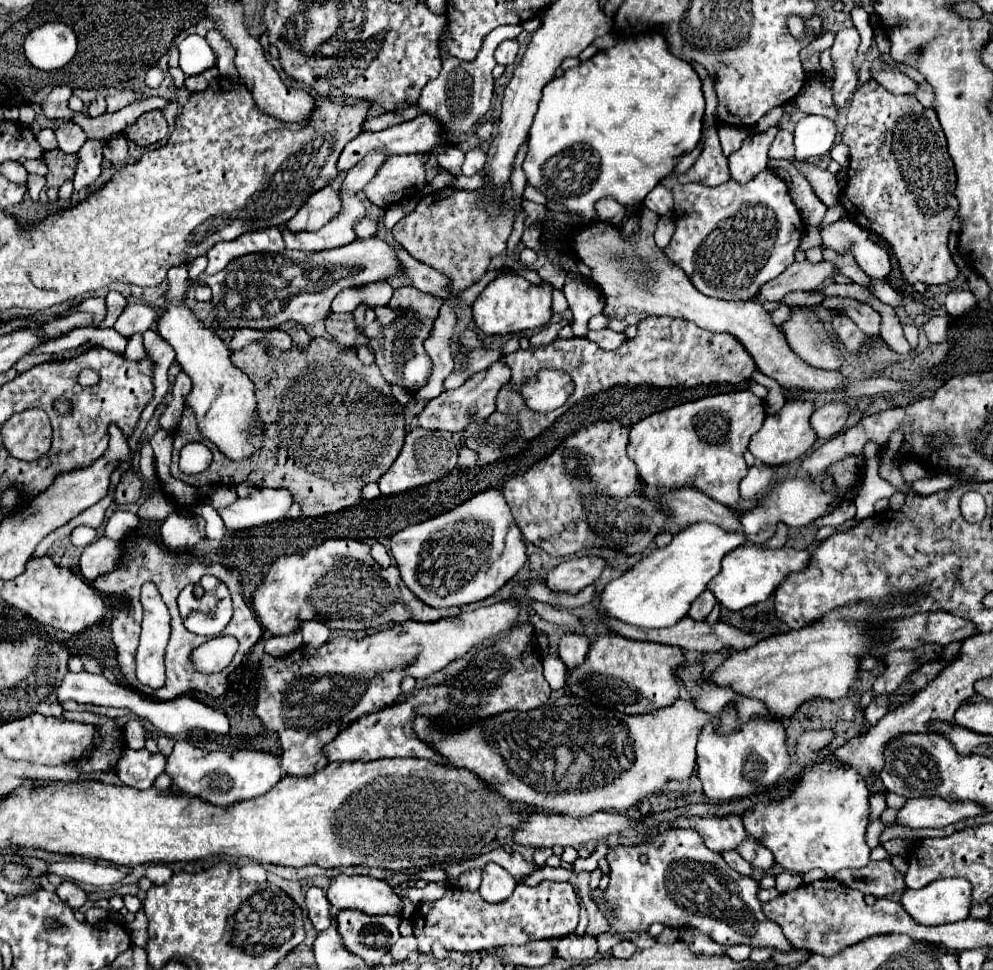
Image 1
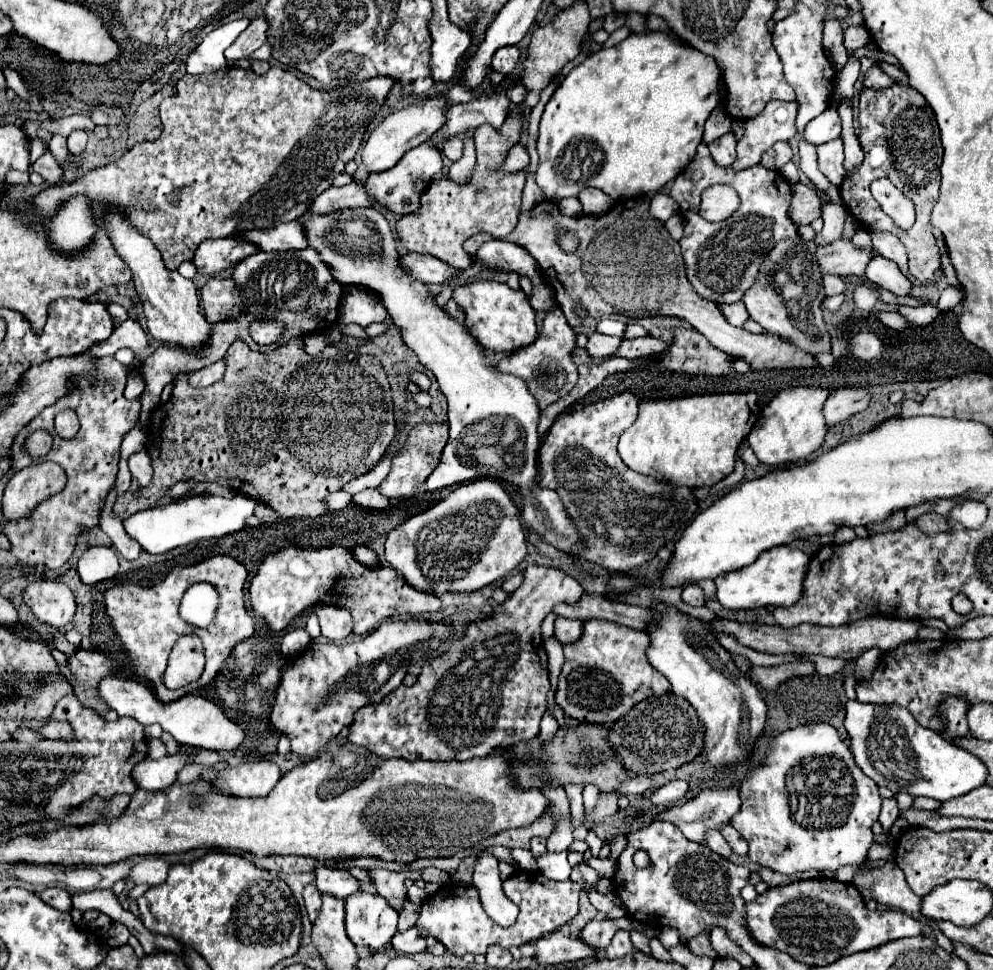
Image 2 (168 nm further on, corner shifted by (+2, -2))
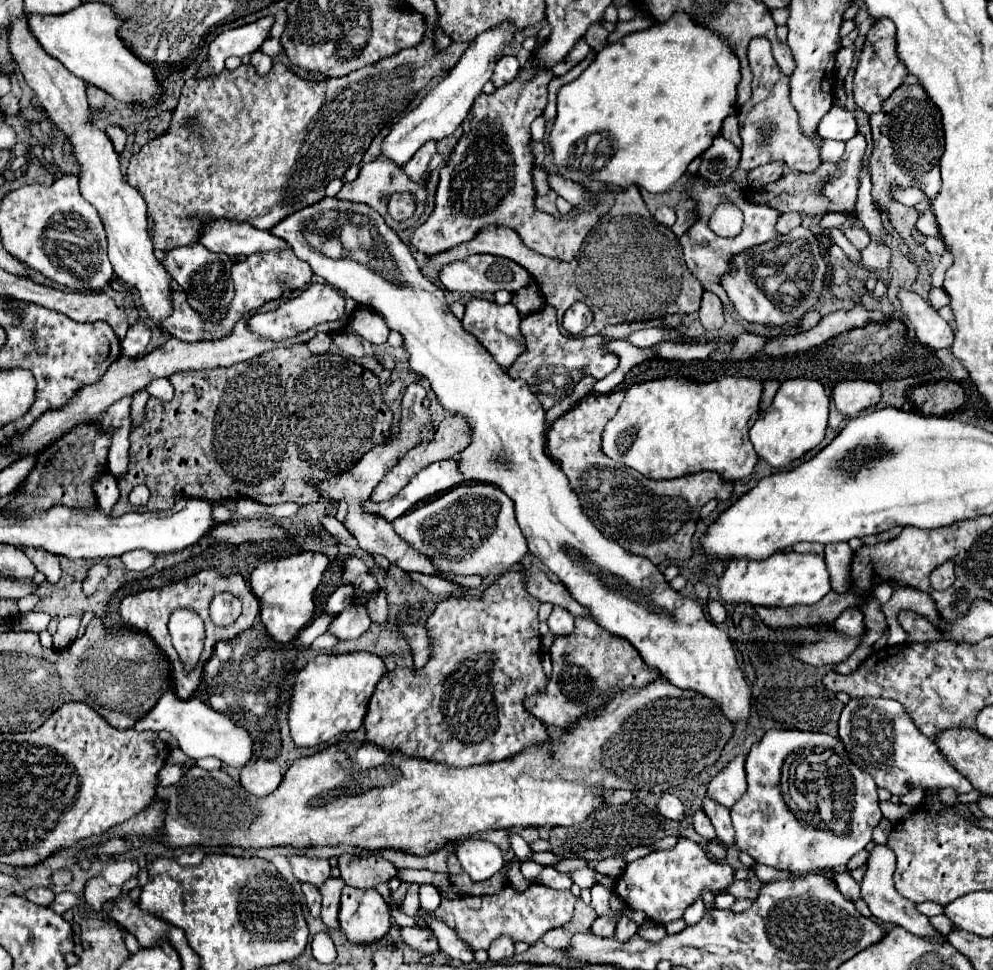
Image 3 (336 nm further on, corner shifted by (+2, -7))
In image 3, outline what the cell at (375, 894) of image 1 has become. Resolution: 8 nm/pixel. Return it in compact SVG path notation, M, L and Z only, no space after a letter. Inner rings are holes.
M293 856L289 858L293 866L293 874L301 882L309 882L313 886L323 886L331 878L331 866L327 860L307 858L307 856Z

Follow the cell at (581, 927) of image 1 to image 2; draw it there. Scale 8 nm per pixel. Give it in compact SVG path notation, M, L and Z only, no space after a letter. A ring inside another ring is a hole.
M567 851L561 853L547 853L537 857L537 869L549 879L569 879L571 865L567 861Z

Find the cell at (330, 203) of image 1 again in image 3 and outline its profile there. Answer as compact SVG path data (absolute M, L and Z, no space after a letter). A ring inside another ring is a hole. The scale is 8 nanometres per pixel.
M377 156L373 162L365 164L365 166L361 168L359 176L357 176L353 182L345 182L343 188L341 188L339 194L337 194L337 198L341 198L341 200L361 202L361 204L371 206L373 210L377 210L377 212L385 218L385 222L387 222L393 230L409 228L409 226L421 216L421 212L423 212L423 208L425 208L425 196L427 196L425 188L417 188L415 182L411 182L411 180L403 174L403 168L401 168L401 166L395 166L391 160L387 160L387 158L383 158L383 156ZM393 192L409 192L409 194L413 194L413 198L415 198L417 204L419 204L417 210L415 210L415 214L413 214L409 220L405 220L405 222L397 222L397 220L393 220L391 214L387 212L387 202L389 202L389 196L391 196Z

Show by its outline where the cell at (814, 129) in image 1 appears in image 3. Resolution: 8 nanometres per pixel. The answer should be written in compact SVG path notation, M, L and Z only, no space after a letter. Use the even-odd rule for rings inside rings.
M833 104L833 108L825 114L825 118L817 126L817 134L825 140L829 138L829 140L847 142L849 138L855 136L855 132L857 132L857 124L853 114L837 104Z

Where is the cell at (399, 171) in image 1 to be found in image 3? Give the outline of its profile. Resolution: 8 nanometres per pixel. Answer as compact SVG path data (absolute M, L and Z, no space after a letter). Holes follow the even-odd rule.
M427 142L423 144L417 154L403 166L403 172L409 174L409 178L419 184L419 186L425 186L429 182L429 162L435 154L435 142Z

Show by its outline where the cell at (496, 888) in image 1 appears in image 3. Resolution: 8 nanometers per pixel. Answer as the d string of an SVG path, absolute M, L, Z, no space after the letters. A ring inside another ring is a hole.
M465 840L461 846L457 846L457 858L463 866L463 870L475 880L485 882L497 872L503 870L505 858L499 846L483 840Z

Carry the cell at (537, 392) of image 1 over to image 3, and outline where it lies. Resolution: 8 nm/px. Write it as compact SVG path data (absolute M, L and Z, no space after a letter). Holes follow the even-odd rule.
M543 306L539 312L527 314L521 320L521 332L527 340L527 350L515 360L515 364L507 370L511 378L521 378L529 384L529 388L541 396L541 404L545 410L549 410L553 404L565 400L575 384L581 380L581 366L587 364L587 372L593 378L601 380L609 376L619 366L619 358L615 354L607 354L603 350L603 344L609 340L605 336L565 336L561 334L557 326L557 314L553 306Z

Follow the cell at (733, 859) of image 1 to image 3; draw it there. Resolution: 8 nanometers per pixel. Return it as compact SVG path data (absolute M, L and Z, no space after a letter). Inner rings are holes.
M697 810L697 812L695 812L695 816L693 816L693 828L695 828L695 832L697 832L701 838L705 838L707 842L713 842L713 840L715 840L715 830L713 830L713 826L711 826L711 820L705 816L703 810Z

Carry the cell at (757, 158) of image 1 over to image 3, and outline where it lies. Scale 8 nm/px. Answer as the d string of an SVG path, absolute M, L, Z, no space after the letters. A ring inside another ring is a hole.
M755 38L749 44L749 66L753 72L753 98L741 108L739 112L739 126L741 126L741 170L753 170L761 164L781 160L797 172L811 174L821 164L819 148L821 138L805 138L799 132L799 116L789 100L789 76L781 74L773 56L771 44L767 38Z

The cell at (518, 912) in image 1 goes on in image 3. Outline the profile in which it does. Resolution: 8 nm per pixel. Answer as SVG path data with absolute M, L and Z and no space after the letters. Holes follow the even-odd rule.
M533 882L527 890L517 892L507 884L495 896L457 896L441 900L439 908L429 912L429 918L445 922L455 934L469 946L471 952L487 950L489 944L499 936L509 936L513 942L535 944L545 932L567 924L573 918L577 898L571 890L555 890Z

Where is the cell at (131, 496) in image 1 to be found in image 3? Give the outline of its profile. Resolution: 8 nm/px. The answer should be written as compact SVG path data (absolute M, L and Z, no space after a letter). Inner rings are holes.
M293 344L289 348L275 348L269 350L261 356L255 356L251 360L245 360L241 364L233 364L229 368L213 368L213 370L187 370L187 372L177 372L169 378L169 382L175 388L175 396L171 402L161 402L157 398L149 398L147 402L147 418L143 426L131 430L131 464L129 472L119 480L119 502L113 508L113 516L127 514L131 510L137 510L127 502L129 492L137 484L145 484L151 490L149 502L143 506L143 510L165 510L177 502L177 498L203 498L209 502L219 502L219 500L235 500L235 498L251 498L261 504L285 504L285 502L297 502L301 506L315 504L319 502L321 494L317 486L337 474L343 474L353 466L353 462L361 460L361 454L367 454L373 450L373 446L383 446L391 438L391 428L393 428L393 412L383 400L383 390L377 374L371 374L371 370L365 370L363 366L337 356L337 354L311 354L307 344Z

